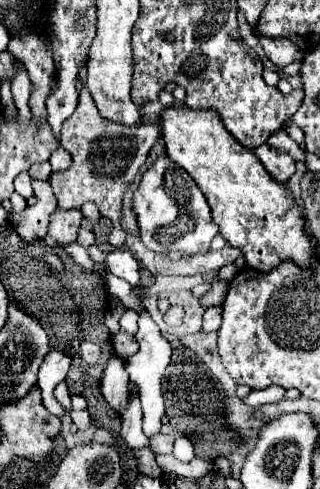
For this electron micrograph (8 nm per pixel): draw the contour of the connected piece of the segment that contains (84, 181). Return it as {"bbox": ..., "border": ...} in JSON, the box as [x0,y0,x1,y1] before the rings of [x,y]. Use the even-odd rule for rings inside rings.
{"bbox":[49,88,159,248],"border":[[[83,88],[79,94],[77,108],[73,116],[65,120],[61,136],[59,136],[61,146],[71,154],[73,164],[67,170],[49,176],[53,192],[59,200],[59,208],[71,210],[71,208],[83,206],[85,202],[95,202],[99,206],[101,216],[113,222],[113,230],[107,242],[115,248],[121,248],[125,244],[125,232],[119,226],[121,198],[127,186],[133,182],[135,172],[145,162],[157,138],[159,138],[159,126],[153,126],[153,124],[121,126],[121,124],[113,124],[111,120],[105,120],[99,114],[97,106],[93,104],[89,90]]]}

